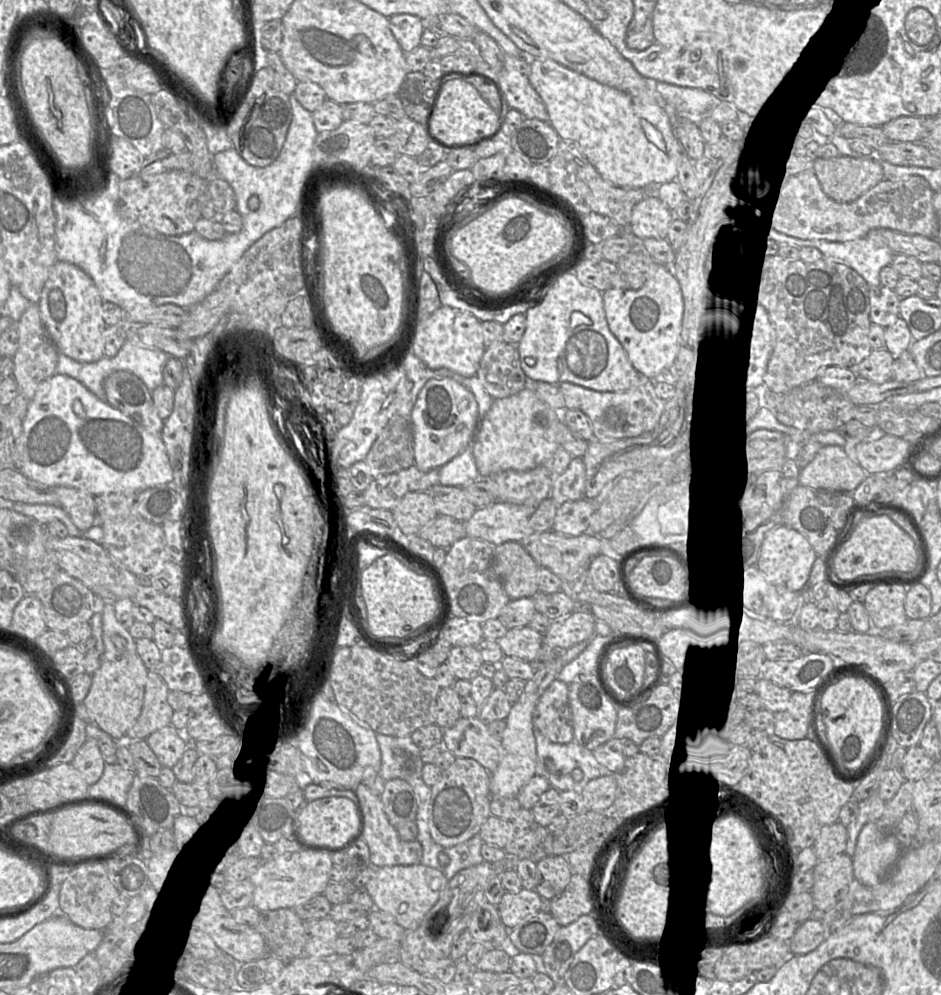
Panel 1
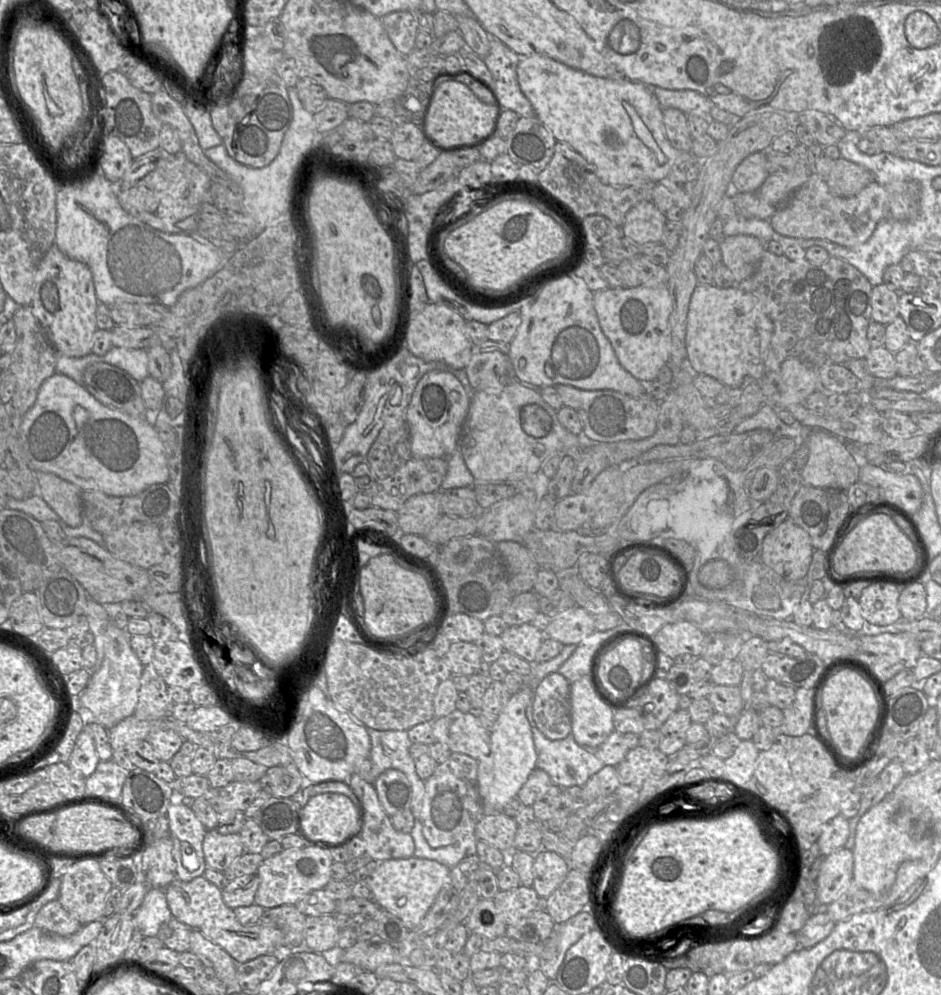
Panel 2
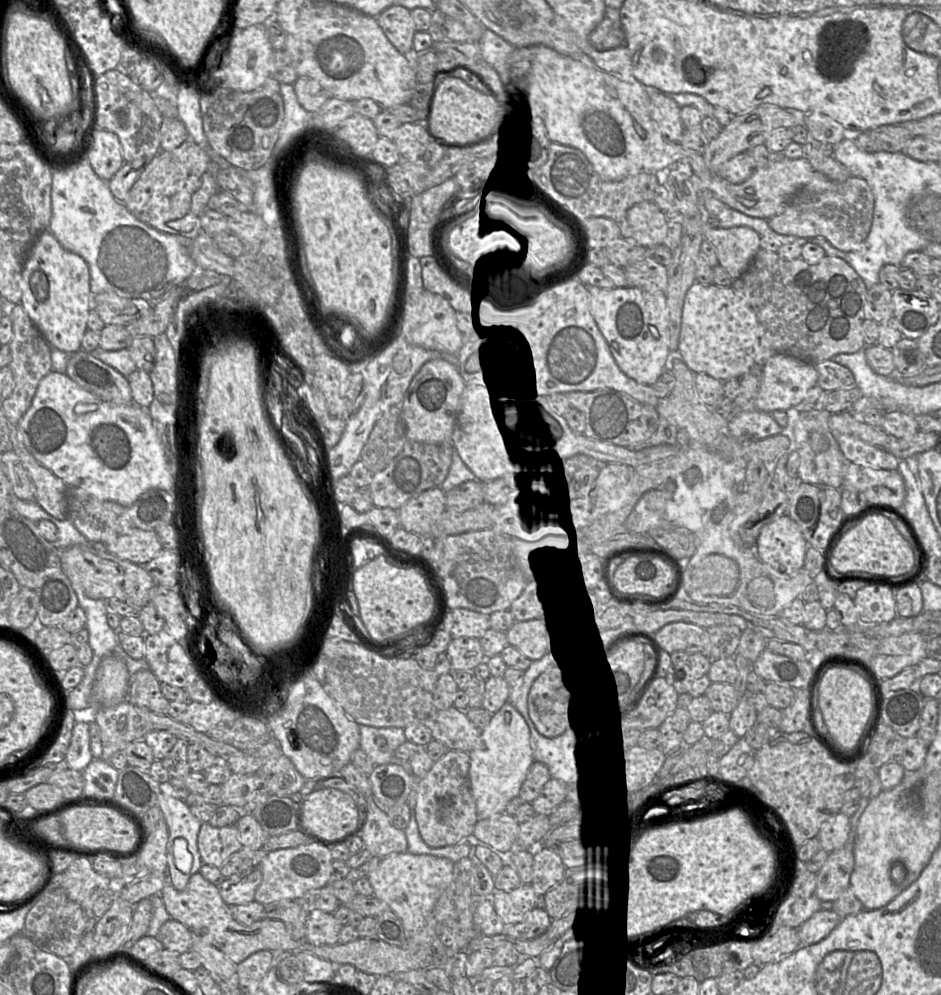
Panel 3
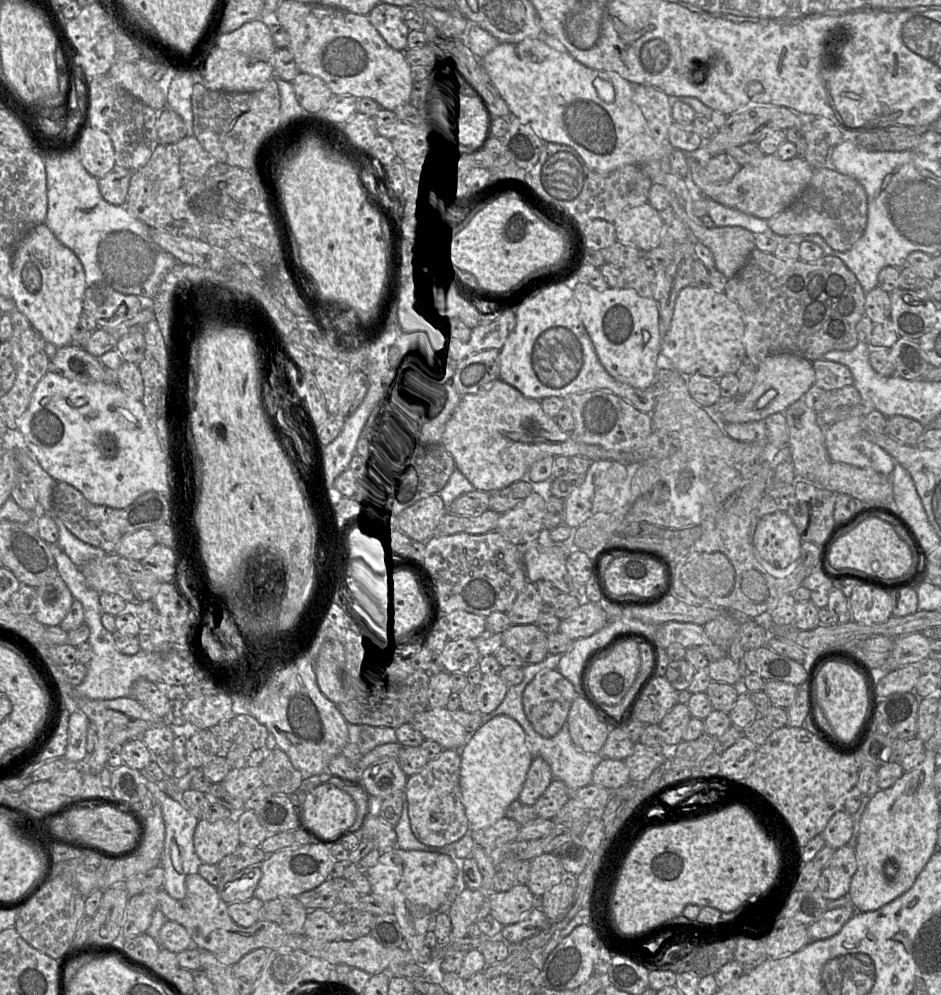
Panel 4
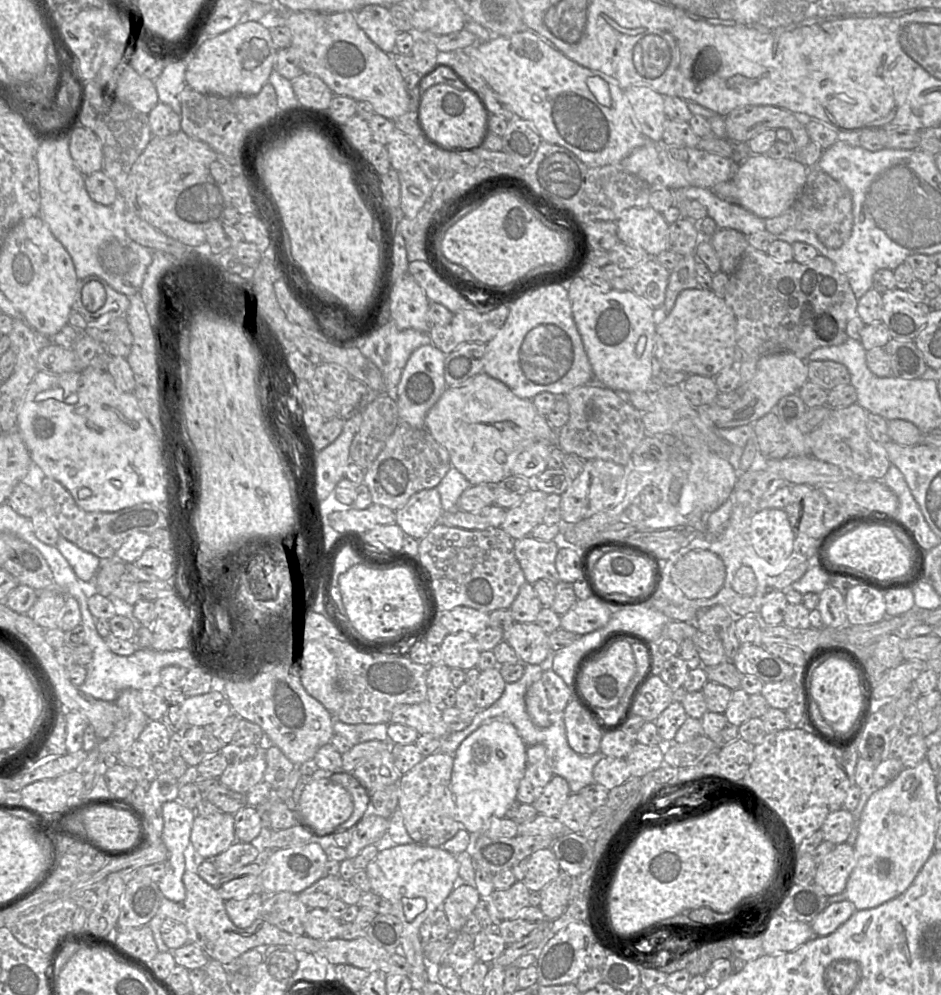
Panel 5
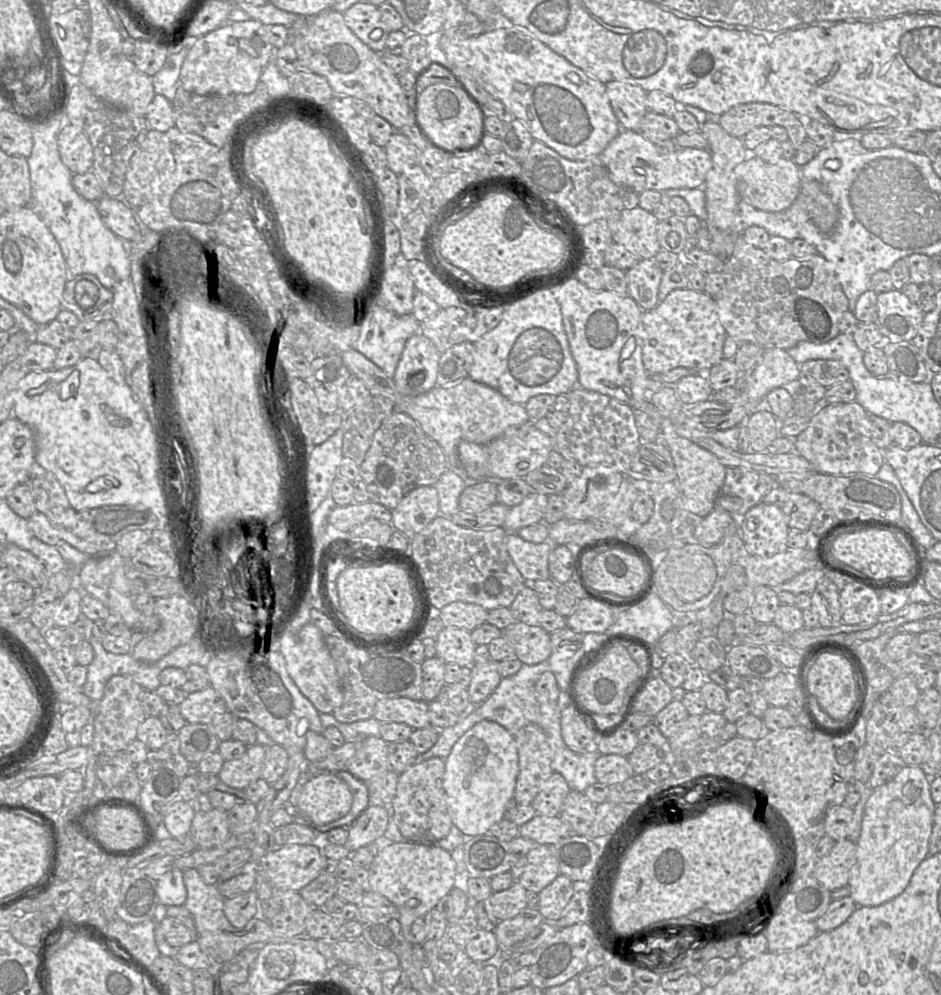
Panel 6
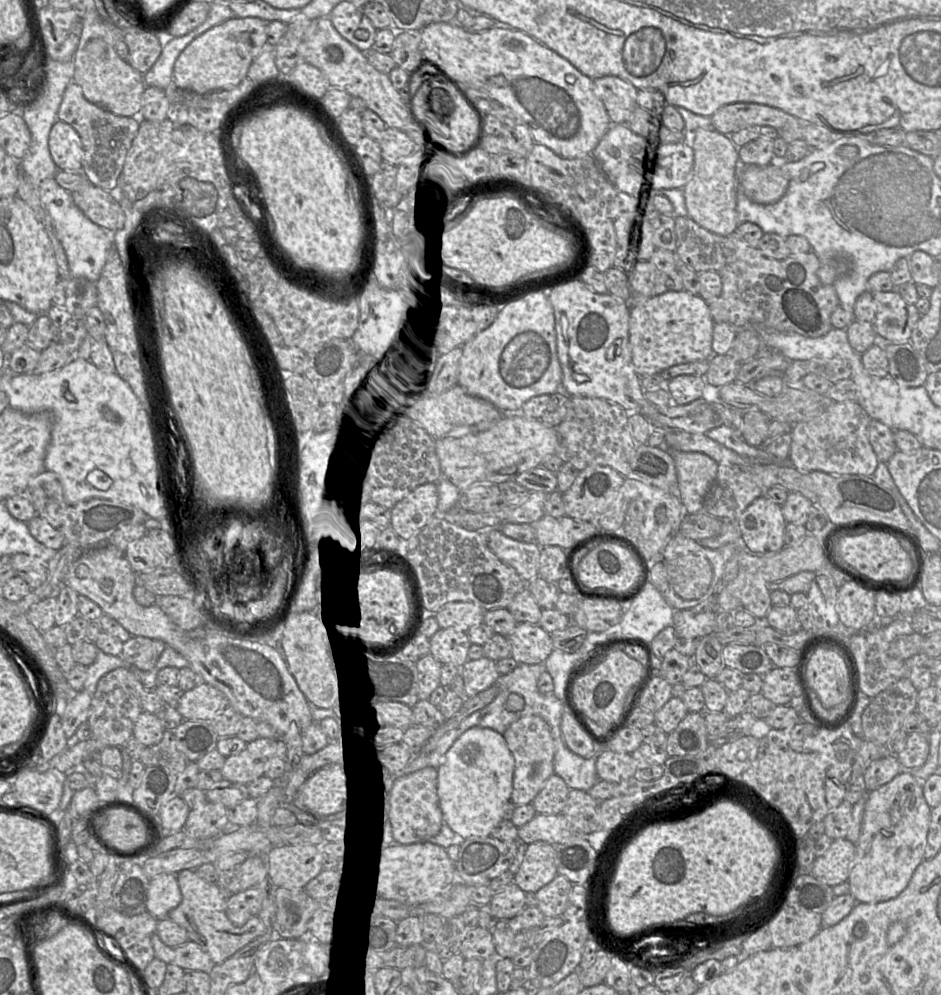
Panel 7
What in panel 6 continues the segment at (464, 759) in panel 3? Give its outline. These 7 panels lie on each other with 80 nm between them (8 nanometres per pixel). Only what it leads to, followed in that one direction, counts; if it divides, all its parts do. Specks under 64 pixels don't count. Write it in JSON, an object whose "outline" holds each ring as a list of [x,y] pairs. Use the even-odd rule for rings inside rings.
{"outline":[[[445,759],[417,761],[399,774],[396,794],[391,804],[391,817],[405,840],[436,843],[445,838],[453,825],[443,787]]]}

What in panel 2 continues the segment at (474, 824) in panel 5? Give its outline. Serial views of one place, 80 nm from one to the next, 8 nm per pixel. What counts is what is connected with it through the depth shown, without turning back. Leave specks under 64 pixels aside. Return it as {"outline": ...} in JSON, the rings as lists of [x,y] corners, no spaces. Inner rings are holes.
{"outline":[[[526,686],[512,694],[489,731],[490,753],[478,761],[478,789],[484,814],[487,810],[500,810],[508,801],[516,798],[531,772],[537,767],[537,752],[526,716],[532,697],[532,688]]]}

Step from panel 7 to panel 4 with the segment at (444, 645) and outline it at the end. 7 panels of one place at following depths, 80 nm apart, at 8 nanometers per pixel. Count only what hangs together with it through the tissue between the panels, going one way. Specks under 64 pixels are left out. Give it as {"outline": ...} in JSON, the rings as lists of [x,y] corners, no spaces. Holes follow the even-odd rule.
{"outline":[[[468,637],[449,639],[442,653],[443,670],[449,673],[454,671],[468,673],[481,659],[474,639]]]}

